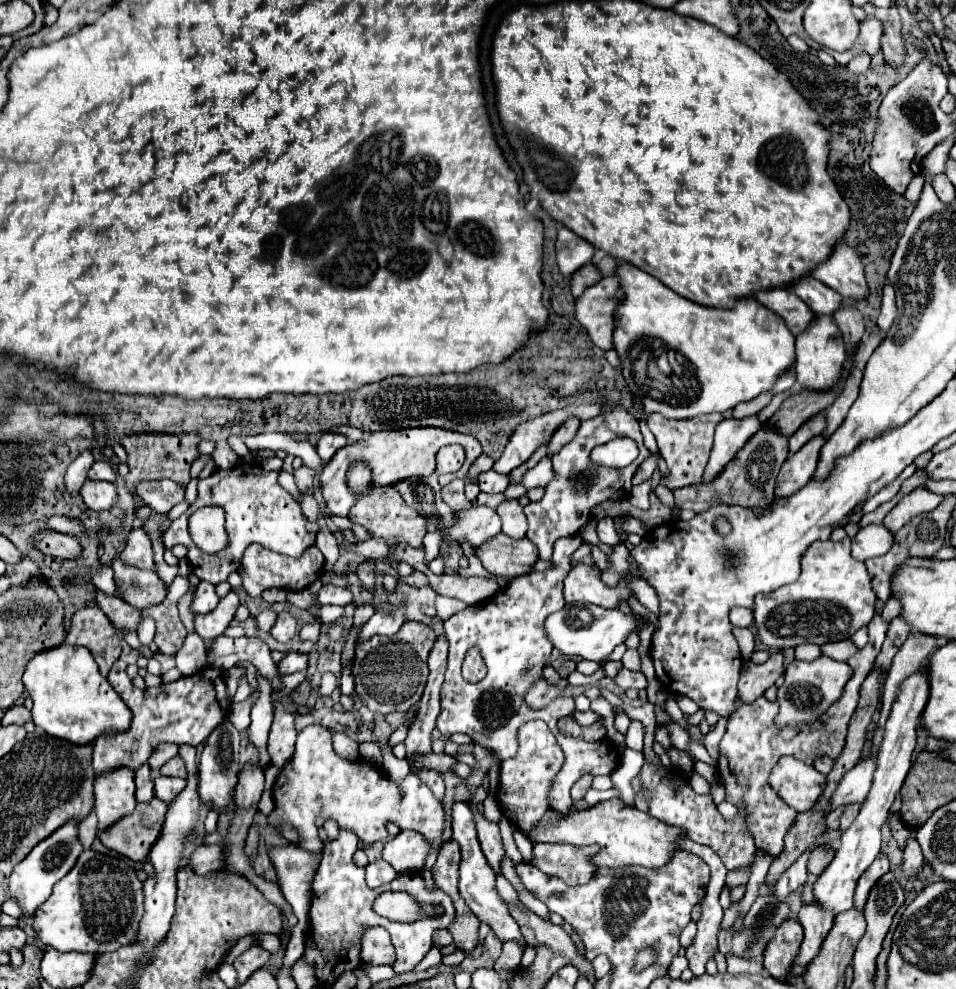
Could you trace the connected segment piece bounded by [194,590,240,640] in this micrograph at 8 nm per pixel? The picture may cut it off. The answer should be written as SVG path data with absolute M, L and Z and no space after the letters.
M230 590L216 606L216 610L208 612L208 614L194 614L194 628L196 632L204 638L204 640L214 640L218 636L224 634L224 630L230 626L236 608L240 606L238 602L238 594L234 590Z

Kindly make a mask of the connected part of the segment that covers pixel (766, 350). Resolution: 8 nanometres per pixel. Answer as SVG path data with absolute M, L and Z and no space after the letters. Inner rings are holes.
M620 262L616 266L614 276L620 282L624 298L616 308L616 330L612 344L618 352L624 380L630 392L642 402L646 414L660 412L670 420L688 420L700 414L726 412L736 404L752 400L760 392L770 390L776 378L794 362L796 338L790 334L778 314L774 314L766 306L760 306L754 298L740 298L740 302L734 302L734 308L716 310L688 302L674 290L668 290L668 286L664 286L660 280L626 262ZM664 352L672 366L670 376L664 376L654 368L654 360Z

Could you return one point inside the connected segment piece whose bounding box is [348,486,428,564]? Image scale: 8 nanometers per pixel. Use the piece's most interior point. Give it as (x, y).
(383, 513)

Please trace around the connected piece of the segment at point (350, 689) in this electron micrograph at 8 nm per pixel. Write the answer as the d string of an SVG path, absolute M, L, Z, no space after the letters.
M348 667L342 671L339 683L339 688L342 694L353 695L355 693L354 678L352 675L351 667Z

